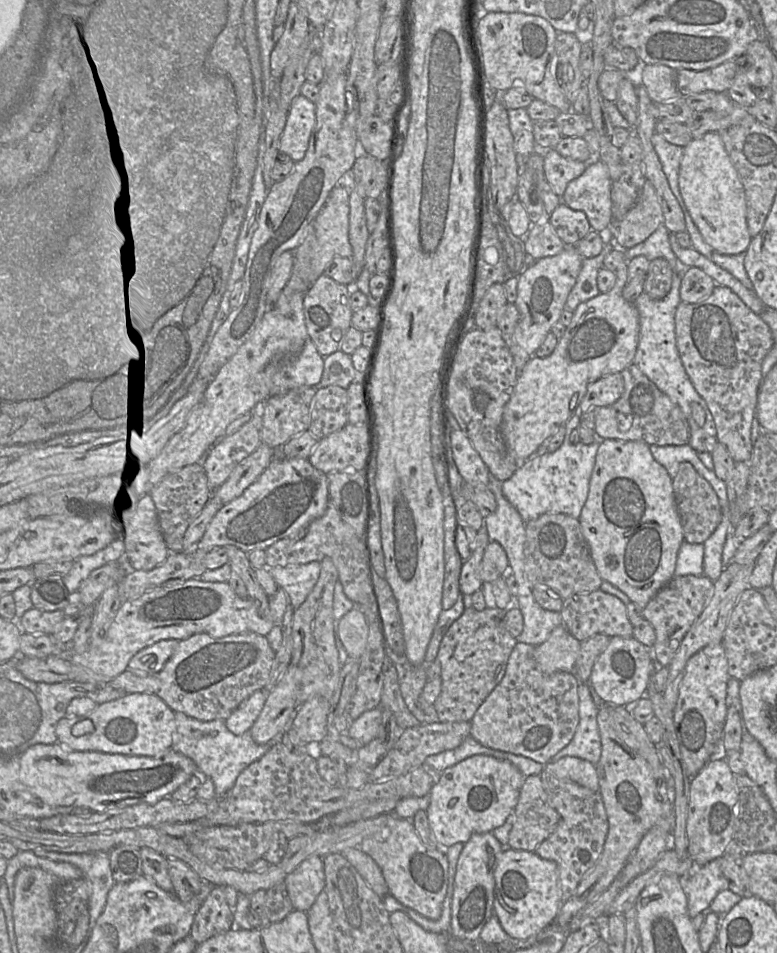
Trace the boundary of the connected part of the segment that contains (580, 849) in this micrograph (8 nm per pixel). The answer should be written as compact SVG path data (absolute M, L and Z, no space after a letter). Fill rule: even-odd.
M545 766L540 779L552 806L559 814L559 823L534 852L557 864L563 904L574 894L583 876L601 856L609 829L608 817L600 791L591 790L569 779L560 779L548 772Z

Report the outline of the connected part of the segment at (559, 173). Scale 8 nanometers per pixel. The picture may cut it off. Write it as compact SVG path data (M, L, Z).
M555 149L543 150L543 152L546 181L551 190L561 198L567 184L579 177L588 164L563 157Z

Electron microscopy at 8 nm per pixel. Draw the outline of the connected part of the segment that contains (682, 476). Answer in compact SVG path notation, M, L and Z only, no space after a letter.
M682 462L672 479L677 510L681 518L684 541L703 544L717 529L723 518L719 498L710 483L689 462Z

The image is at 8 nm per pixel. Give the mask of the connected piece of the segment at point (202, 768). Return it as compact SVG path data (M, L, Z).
M175 712L175 731L171 749L191 759L196 772L202 777L209 777L215 787L215 797L222 798L234 786L238 775L251 763L260 759L280 737L275 737L266 744L257 744L251 737L250 730L235 735L228 730L225 720L201 721L182 712Z

